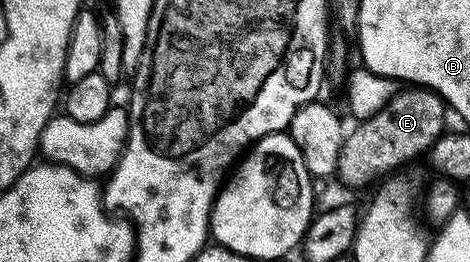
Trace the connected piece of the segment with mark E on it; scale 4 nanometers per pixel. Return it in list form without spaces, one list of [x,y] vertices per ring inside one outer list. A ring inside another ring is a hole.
[[[426,88],[400,89],[398,92],[396,92],[394,96],[392,96],[391,99],[388,100],[388,102],[384,104],[383,107],[381,107],[380,110],[376,112],[376,114],[370,114],[370,116],[368,116],[367,118],[362,119],[362,121],[358,123],[359,127],[357,127],[356,130],[352,132],[352,134],[350,131],[350,133],[348,133],[346,137],[344,137],[343,147],[341,148],[341,156],[337,160],[337,168],[335,169],[335,174],[337,175],[337,178],[339,179],[339,181],[343,182],[344,185],[350,188],[367,185],[369,185],[368,187],[370,187],[372,184],[378,183],[380,179],[382,179],[384,176],[390,175],[392,172],[398,171],[400,167],[402,167],[399,166],[402,164],[402,162],[407,162],[410,160],[410,158],[417,157],[418,154],[426,155],[428,151],[430,151],[434,143],[438,141],[439,138],[444,136],[445,128],[443,128],[443,125],[445,125],[447,122],[447,114],[449,115],[448,107],[445,105],[443,99],[435,93],[435,91]]]

